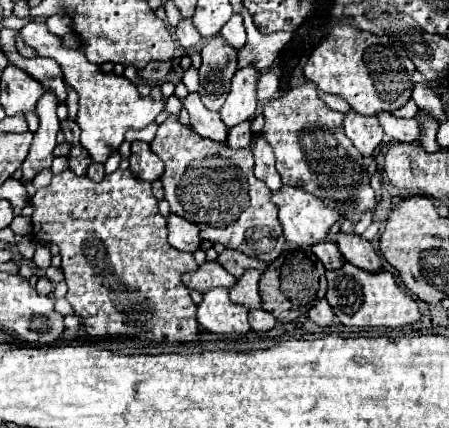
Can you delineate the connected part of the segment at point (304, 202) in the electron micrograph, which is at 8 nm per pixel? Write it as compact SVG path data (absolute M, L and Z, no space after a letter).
M282 186L278 192L272 192L270 200L278 208L278 220L282 222L286 240L294 242L296 246L312 246L316 242L326 240L330 226L340 218L334 208L326 206L322 200L318 200L318 196L308 194L302 186Z

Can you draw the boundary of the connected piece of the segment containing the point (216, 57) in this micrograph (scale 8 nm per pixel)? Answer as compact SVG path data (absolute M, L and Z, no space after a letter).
M214 36L204 44L198 94L208 110L222 108L236 68L236 50L222 36Z

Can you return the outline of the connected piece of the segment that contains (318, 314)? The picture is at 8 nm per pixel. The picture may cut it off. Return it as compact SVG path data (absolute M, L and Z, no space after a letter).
M318 300L316 306L312 306L308 310L308 318L312 322L316 322L318 326L328 326L332 322L332 318L334 318L334 312L332 312L332 308L330 308L330 304L326 300Z

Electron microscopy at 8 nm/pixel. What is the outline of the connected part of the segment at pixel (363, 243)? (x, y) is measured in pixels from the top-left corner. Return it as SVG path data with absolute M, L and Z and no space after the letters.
M338 232L336 234L336 246L350 264L354 264L354 266L358 266L362 270L376 272L378 268L382 268L380 254L374 250L374 246L368 240L364 240L358 234Z

